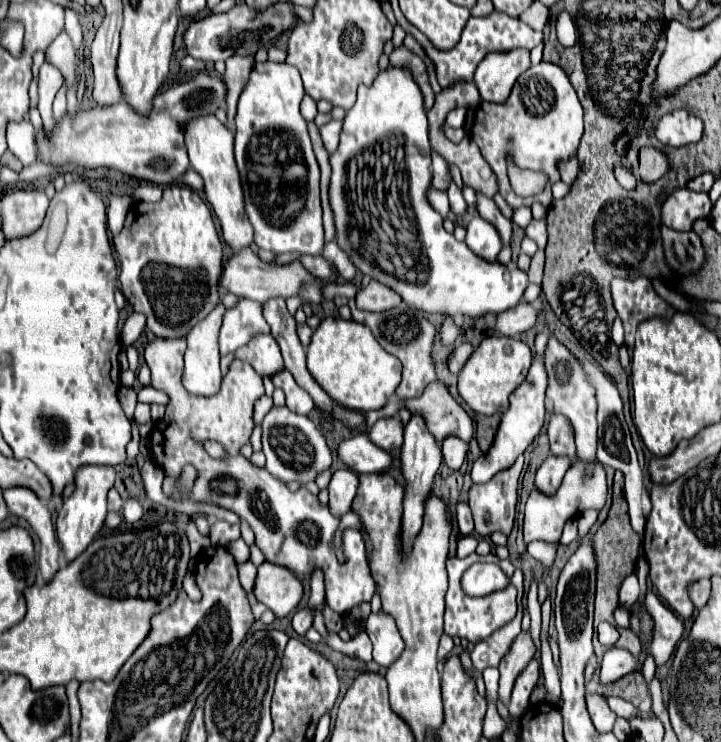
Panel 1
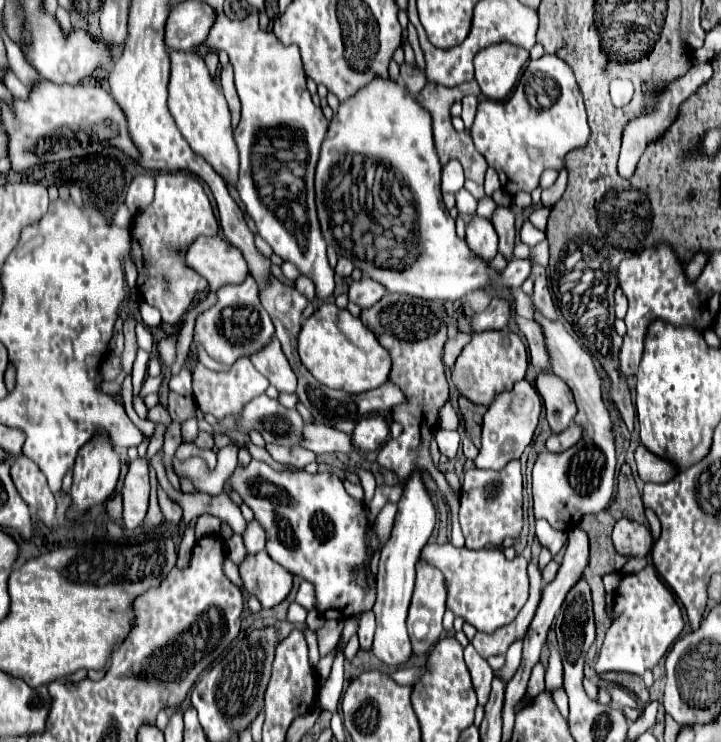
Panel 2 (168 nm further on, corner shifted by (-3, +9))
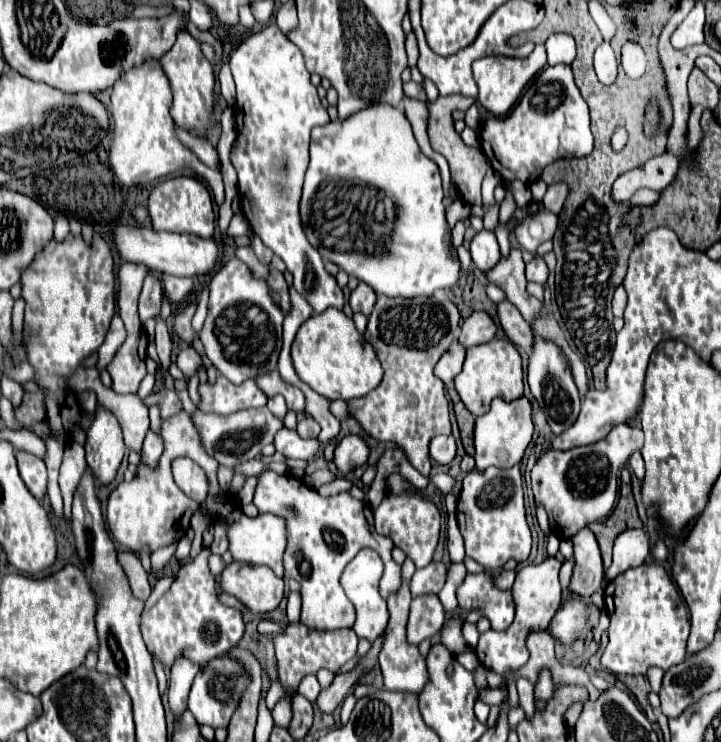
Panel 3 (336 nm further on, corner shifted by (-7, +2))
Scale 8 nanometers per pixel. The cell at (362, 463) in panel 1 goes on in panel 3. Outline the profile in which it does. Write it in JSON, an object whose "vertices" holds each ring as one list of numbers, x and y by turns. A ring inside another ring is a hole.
{"vertices":[[288,428,276,434,274,446,286,458,302,458,302,460,310,460,318,456,322,450,322,444,318,438,302,438,296,430,288,430]]}

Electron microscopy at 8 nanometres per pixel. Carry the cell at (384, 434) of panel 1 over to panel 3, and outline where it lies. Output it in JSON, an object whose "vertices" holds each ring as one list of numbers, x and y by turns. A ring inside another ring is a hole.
{"vertices":[[344,436,334,450,334,462,342,472,356,470,368,462,370,446,362,436]]}

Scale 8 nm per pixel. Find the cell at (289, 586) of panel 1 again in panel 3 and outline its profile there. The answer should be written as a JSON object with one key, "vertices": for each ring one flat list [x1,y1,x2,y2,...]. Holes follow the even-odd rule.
{"vertices":[[232,562,220,576,220,588,246,604,254,614,266,614,278,608,284,598,284,578,278,578,268,566]]}

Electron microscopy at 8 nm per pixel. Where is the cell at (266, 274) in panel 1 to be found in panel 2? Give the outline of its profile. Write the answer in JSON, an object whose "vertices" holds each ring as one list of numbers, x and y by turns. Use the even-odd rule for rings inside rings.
{"vertices":[[200,235,194,239,184,253,184,261,188,267,206,277,212,291,216,291,220,283,240,283,240,279,248,275,248,265,240,251,218,235]]}

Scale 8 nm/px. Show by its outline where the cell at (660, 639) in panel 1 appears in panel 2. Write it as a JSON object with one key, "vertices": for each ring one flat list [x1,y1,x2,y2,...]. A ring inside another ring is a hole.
{"vertices":[[648,565,638,573,622,575,612,613,612,625,606,631,602,649,596,659,598,673,626,671,634,675,644,675,646,669,654,669,658,665,658,661,668,653,668,649,674,645,684,629,680,605,660,581,654,565]]}

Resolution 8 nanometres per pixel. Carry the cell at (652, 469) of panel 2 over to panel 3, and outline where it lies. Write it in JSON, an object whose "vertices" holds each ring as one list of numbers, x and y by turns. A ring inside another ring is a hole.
{"vertices":[[634,452,632,456,630,456,630,466,632,466,632,470,634,470,634,474,640,478,640,480,644,480,644,474,646,474,646,470,644,470,644,460,642,460,642,454,640,452]]}

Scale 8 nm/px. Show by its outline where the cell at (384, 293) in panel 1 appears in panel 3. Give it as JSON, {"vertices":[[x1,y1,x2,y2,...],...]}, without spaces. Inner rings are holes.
{"vertices":[[360,282,358,288,352,290,348,302,350,302,350,306,352,306,354,312,362,312,362,314,368,316,372,312,374,304,376,304,376,292,368,284]]}

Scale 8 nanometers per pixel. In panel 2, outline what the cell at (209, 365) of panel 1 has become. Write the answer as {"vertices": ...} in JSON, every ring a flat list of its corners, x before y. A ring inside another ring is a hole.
{"vertices":[[184,367,178,375,174,375,174,377,168,379,168,389,174,391,174,393,180,393,180,395,184,395,184,397,192,397,190,379,192,379,192,373]]}

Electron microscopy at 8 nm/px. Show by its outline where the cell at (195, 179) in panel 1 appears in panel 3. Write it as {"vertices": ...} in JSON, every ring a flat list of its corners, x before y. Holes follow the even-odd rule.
{"vertices":[[148,58,136,70,124,72,112,88,112,106,110,116,114,124,114,142,110,146,110,168,116,174,116,180,122,186,150,184,162,176,192,170,204,178,216,198,216,204,224,204,224,184,218,170,208,168,198,160,198,156,186,148,174,130,174,120,170,116,172,108,172,90,170,82,160,66,160,60]]}

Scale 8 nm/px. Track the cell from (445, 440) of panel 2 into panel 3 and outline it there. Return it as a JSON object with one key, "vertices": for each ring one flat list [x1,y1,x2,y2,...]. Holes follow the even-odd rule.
{"vertices":[[436,436,430,442,430,456,438,464,450,464,456,456,456,440,454,436]]}

